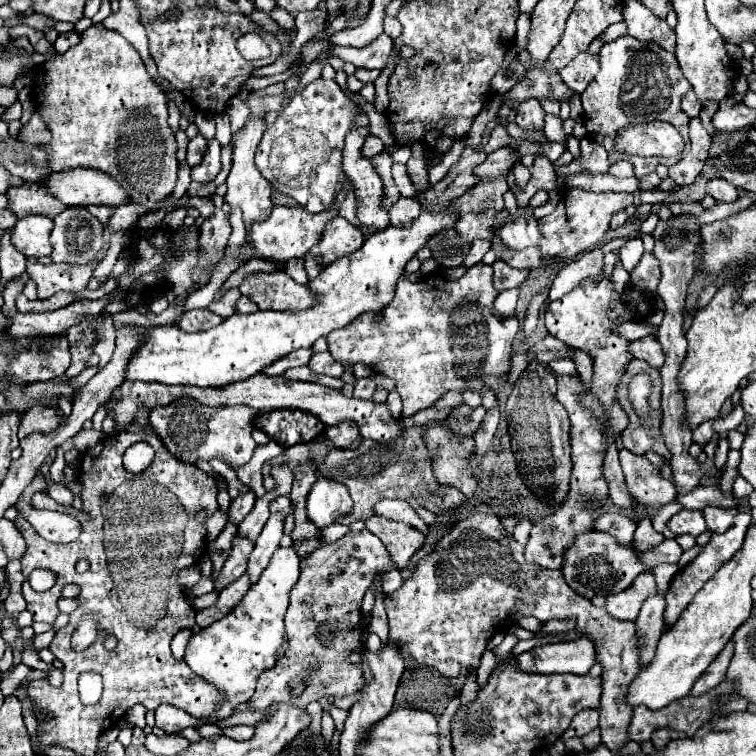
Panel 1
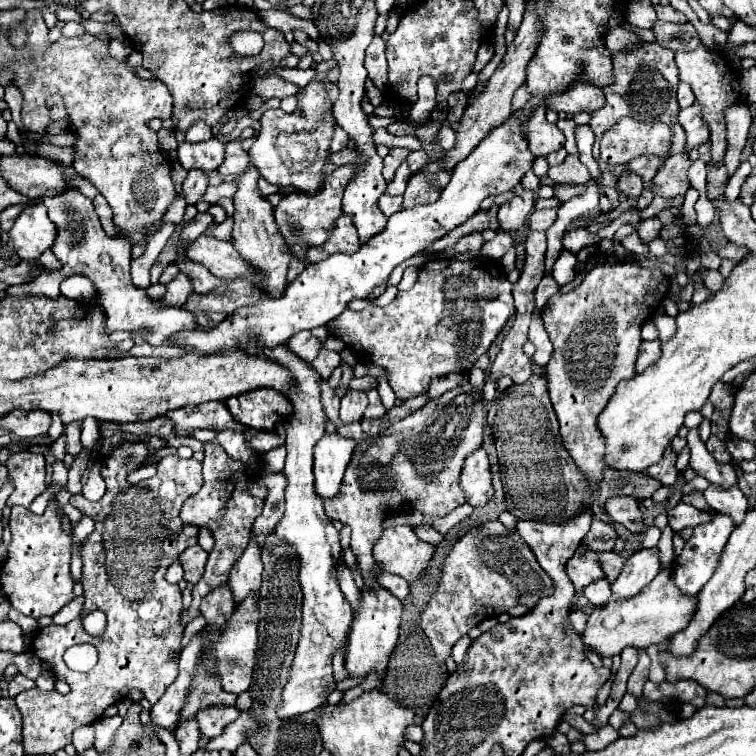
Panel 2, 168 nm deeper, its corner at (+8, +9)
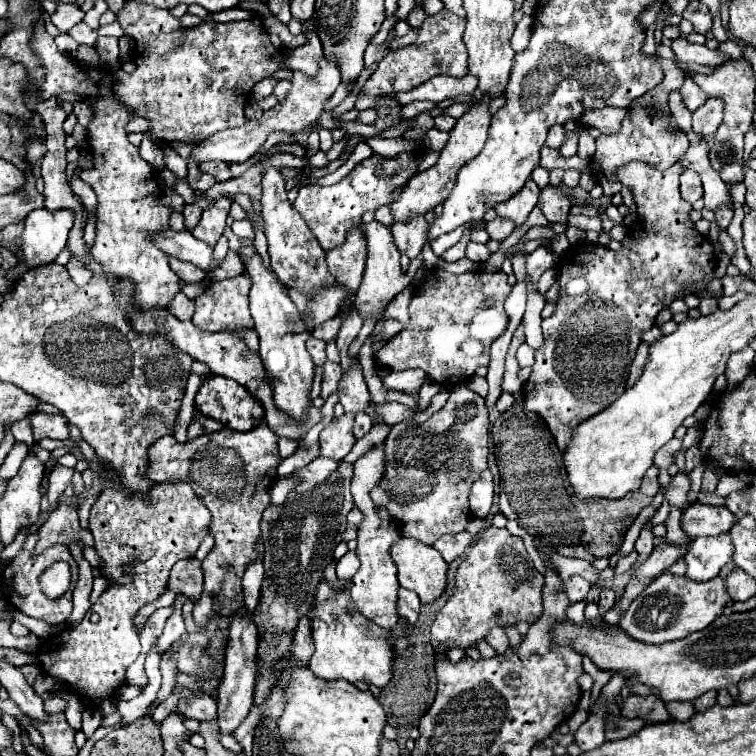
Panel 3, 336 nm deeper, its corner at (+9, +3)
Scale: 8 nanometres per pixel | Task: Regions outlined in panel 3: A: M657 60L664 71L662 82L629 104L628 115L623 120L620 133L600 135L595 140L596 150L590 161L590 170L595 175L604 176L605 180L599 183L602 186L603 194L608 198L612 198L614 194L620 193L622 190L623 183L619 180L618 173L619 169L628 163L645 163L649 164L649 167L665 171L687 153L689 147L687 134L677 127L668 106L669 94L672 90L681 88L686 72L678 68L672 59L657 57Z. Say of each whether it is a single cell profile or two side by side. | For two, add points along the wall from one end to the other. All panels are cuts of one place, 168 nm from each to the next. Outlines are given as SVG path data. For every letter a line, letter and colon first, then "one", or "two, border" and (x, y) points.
A: one

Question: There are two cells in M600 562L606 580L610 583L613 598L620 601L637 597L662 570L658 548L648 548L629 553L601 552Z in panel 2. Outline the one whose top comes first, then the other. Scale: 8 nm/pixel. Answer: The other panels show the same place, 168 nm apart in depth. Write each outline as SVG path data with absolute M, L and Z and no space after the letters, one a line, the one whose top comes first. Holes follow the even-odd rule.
M648 548L635 551L617 575L614 582L610 583L613 598L620 601L637 597L662 570L659 560L658 548Z
M635 551L629 553L622 552L601 552L600 553L600 562L602 562L602 567L604 567L605 577L609 583L614 582L614 579L617 578L617 575L621 573L621 569L627 562L628 558L631 555L635 554Z

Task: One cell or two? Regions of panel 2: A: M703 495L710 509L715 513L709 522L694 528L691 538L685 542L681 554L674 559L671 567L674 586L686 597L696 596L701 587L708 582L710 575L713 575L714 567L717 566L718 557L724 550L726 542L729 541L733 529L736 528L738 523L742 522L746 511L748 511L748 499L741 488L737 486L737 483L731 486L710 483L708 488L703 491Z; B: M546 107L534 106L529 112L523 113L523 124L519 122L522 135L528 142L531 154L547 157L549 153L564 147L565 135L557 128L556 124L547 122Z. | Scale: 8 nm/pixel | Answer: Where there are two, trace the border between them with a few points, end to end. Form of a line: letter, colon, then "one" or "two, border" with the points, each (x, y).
A: two, border (715, 512), (727, 513), (735, 525)
B: one

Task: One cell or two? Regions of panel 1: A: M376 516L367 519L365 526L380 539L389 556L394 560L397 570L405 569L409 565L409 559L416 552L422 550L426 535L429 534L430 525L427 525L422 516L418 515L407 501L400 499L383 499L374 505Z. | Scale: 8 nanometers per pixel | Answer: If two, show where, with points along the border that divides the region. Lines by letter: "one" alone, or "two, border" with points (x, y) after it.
A: two, border (376, 516), (381, 515), (389, 519), (408, 523), (425, 536)

